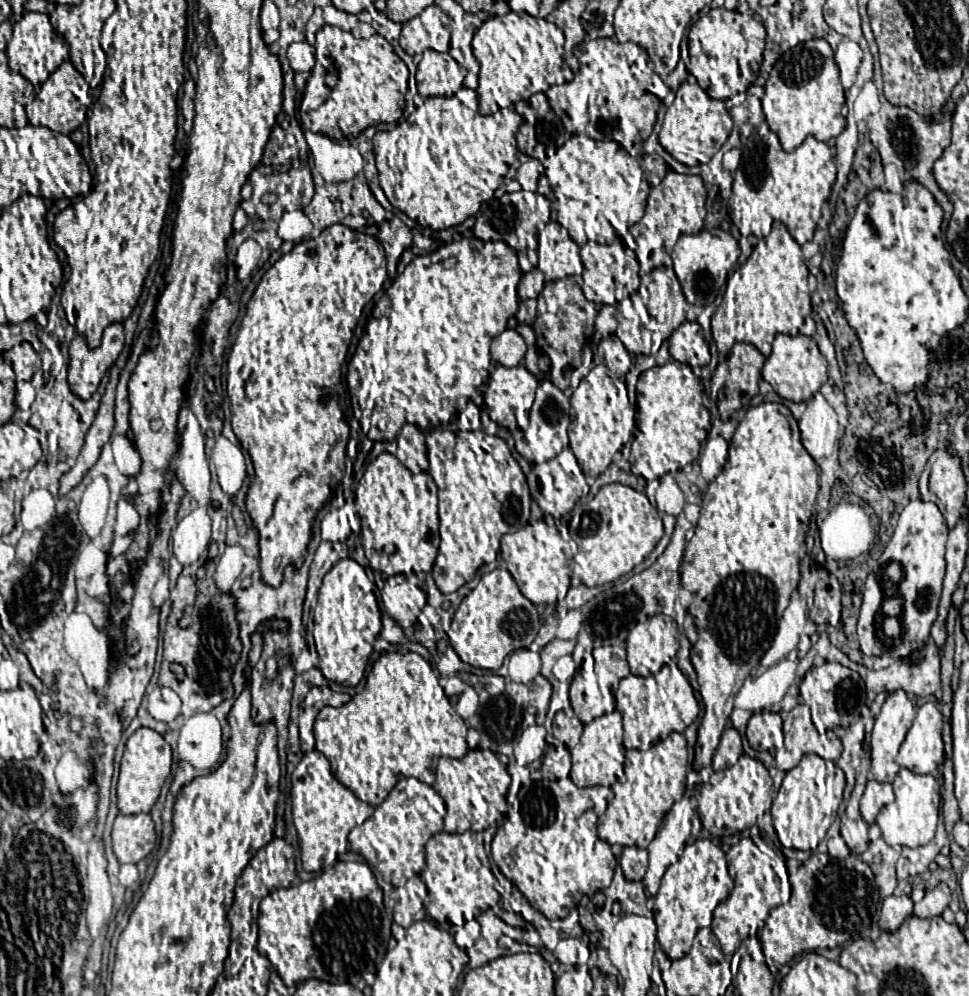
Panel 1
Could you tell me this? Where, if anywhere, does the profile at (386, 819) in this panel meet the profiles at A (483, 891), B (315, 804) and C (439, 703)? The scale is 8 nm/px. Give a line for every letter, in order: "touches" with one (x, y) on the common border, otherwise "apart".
A: touches (424, 847)
B: touches (356, 826)
C: touches (396, 783)

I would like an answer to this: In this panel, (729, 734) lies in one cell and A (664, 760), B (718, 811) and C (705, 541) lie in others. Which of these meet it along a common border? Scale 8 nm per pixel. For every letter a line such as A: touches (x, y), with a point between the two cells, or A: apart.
A: apart
B: touches (729, 766)
C: touches (718, 744)

